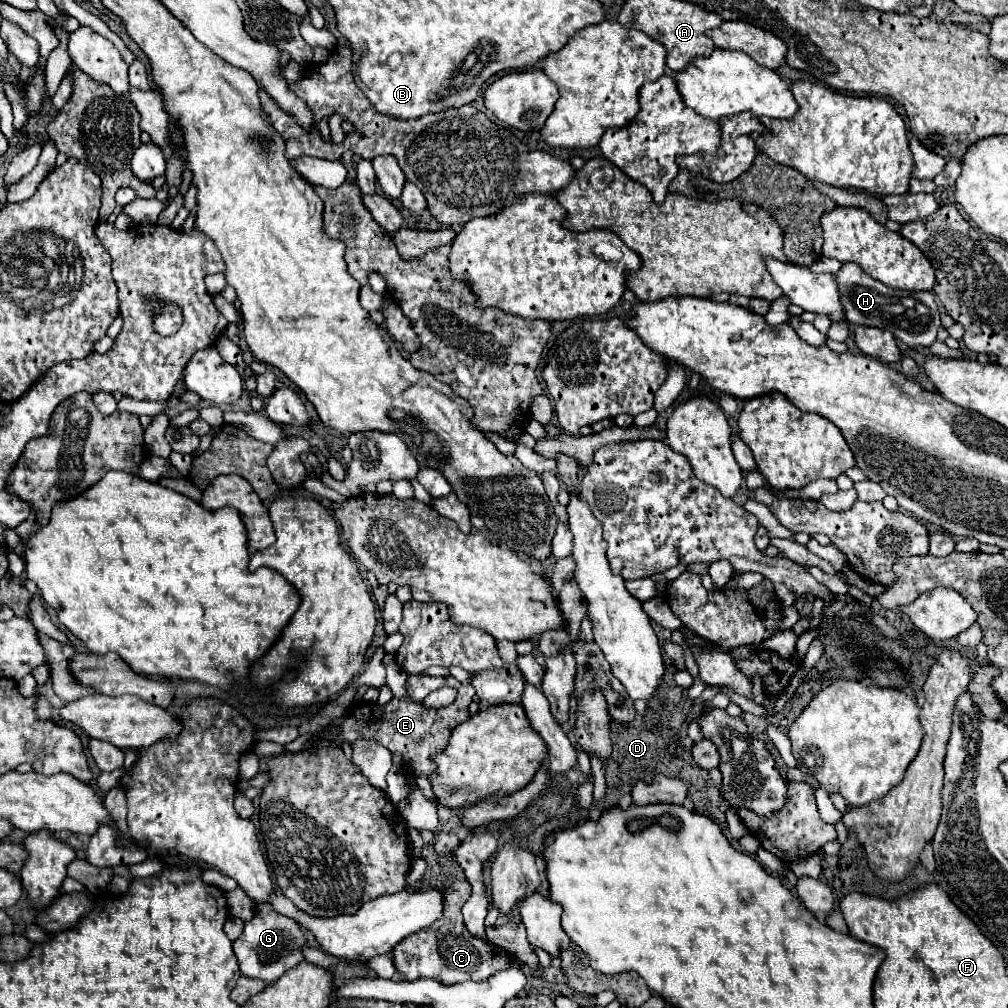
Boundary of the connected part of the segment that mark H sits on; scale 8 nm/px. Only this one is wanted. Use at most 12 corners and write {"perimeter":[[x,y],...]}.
{"perimeter":[[855,263],[835,273],[845,319],[929,347],[933,291],[899,291]]}

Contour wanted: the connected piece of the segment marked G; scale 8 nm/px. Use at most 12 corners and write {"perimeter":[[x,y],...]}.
{"perimeter":[[267,903],[233,941],[241,973],[273,983],[305,935]]}

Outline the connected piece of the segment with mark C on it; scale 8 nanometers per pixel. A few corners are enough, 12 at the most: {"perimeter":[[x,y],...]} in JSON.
{"perimeter":[[467,881],[443,885],[443,917],[395,947],[409,981],[489,979],[509,955],[465,929]]}

